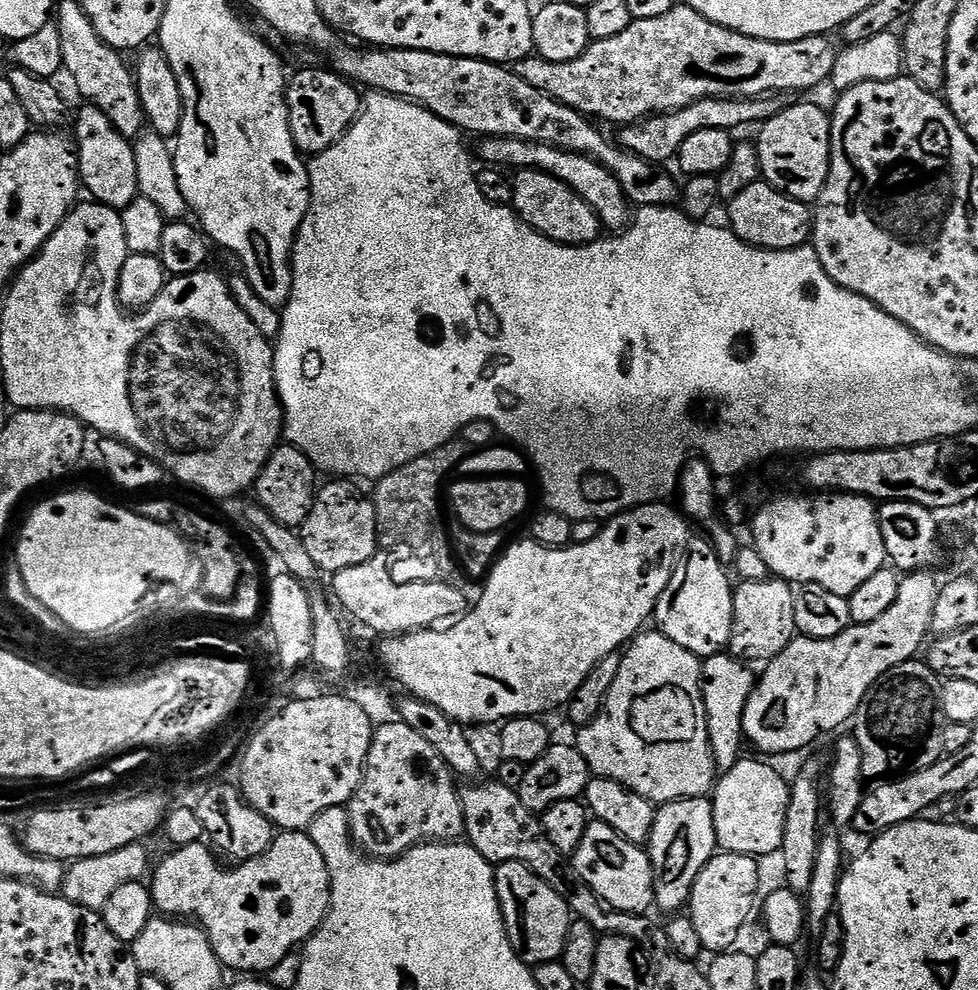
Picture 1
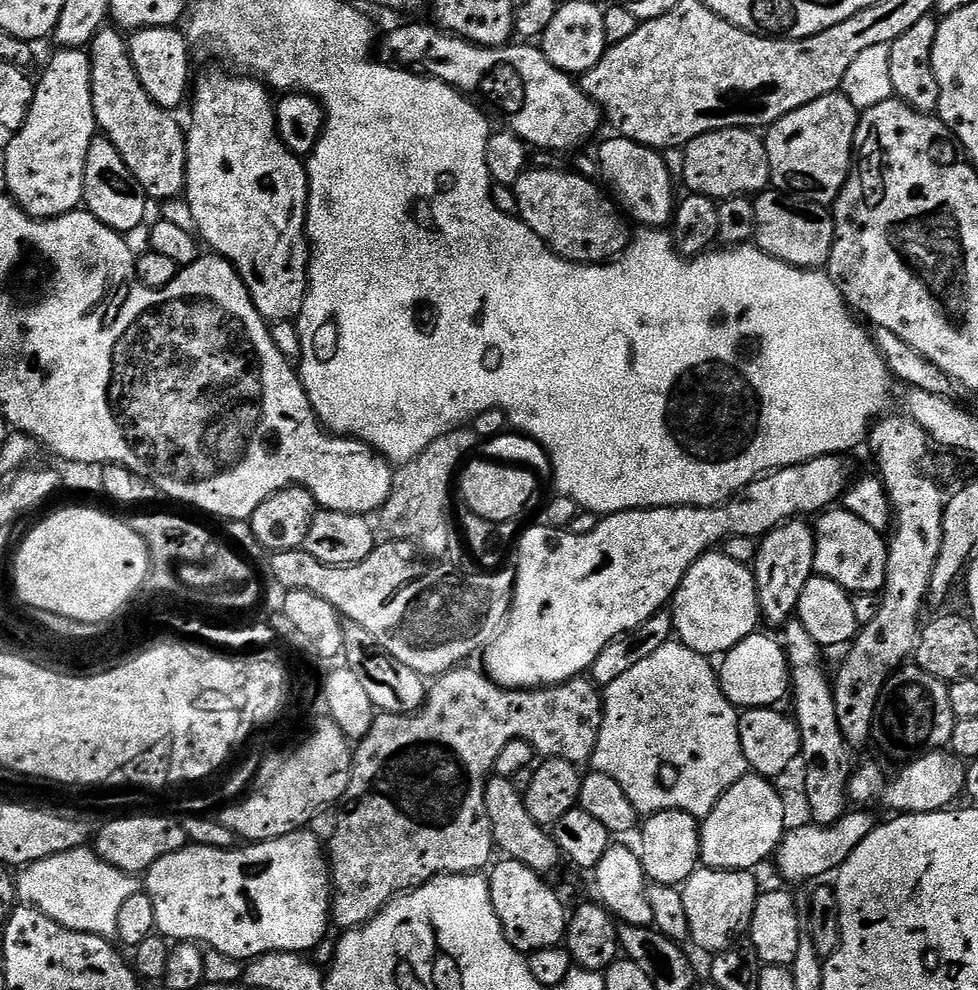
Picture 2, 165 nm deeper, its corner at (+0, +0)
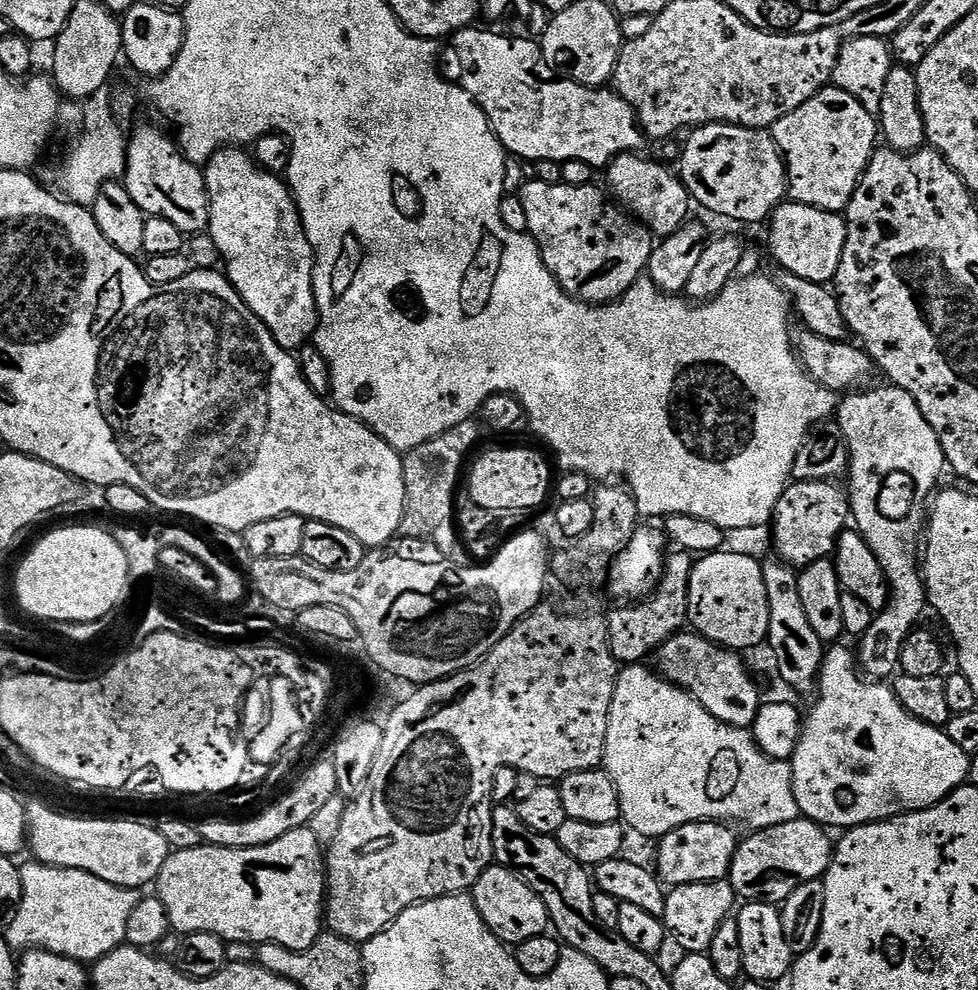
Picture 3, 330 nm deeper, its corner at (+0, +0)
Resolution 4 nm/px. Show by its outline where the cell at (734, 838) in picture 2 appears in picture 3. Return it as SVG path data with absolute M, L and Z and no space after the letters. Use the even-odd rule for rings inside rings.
M703 820L701 824L687 824L670 834L659 837L660 849L656 852L655 871L665 885L693 884L725 879L732 871L732 859L736 854L738 836L731 832L729 825L715 820Z

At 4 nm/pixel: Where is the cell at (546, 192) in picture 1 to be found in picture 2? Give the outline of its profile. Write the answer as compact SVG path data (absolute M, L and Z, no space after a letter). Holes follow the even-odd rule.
M536 168L533 172L523 171L514 187L518 198L519 219L530 226L530 230L534 230L534 234L538 234L538 238L542 238L542 242L564 260L572 260L576 264L603 264L616 259L628 245L630 231L624 225L625 217L621 209L605 195L599 183L580 177L572 170L555 172L552 168Z

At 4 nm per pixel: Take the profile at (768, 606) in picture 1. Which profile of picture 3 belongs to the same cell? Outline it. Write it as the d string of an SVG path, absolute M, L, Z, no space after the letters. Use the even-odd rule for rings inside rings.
M797 480L784 489L776 507L776 515L770 525L772 540L776 543L775 555L797 570L809 568L814 562L827 560L835 553L836 541L845 531L850 520L850 509L845 489L831 480Z

